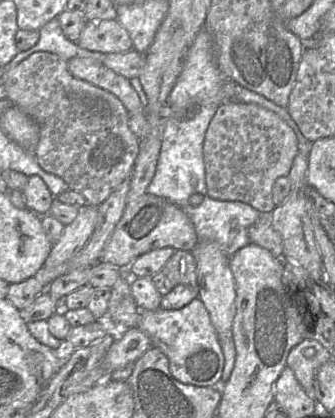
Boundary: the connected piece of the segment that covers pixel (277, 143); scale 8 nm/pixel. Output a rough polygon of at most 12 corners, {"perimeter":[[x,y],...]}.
{"perimeter":[[253,103],[218,107],[205,134],[209,196],[271,213],[295,132]]}

